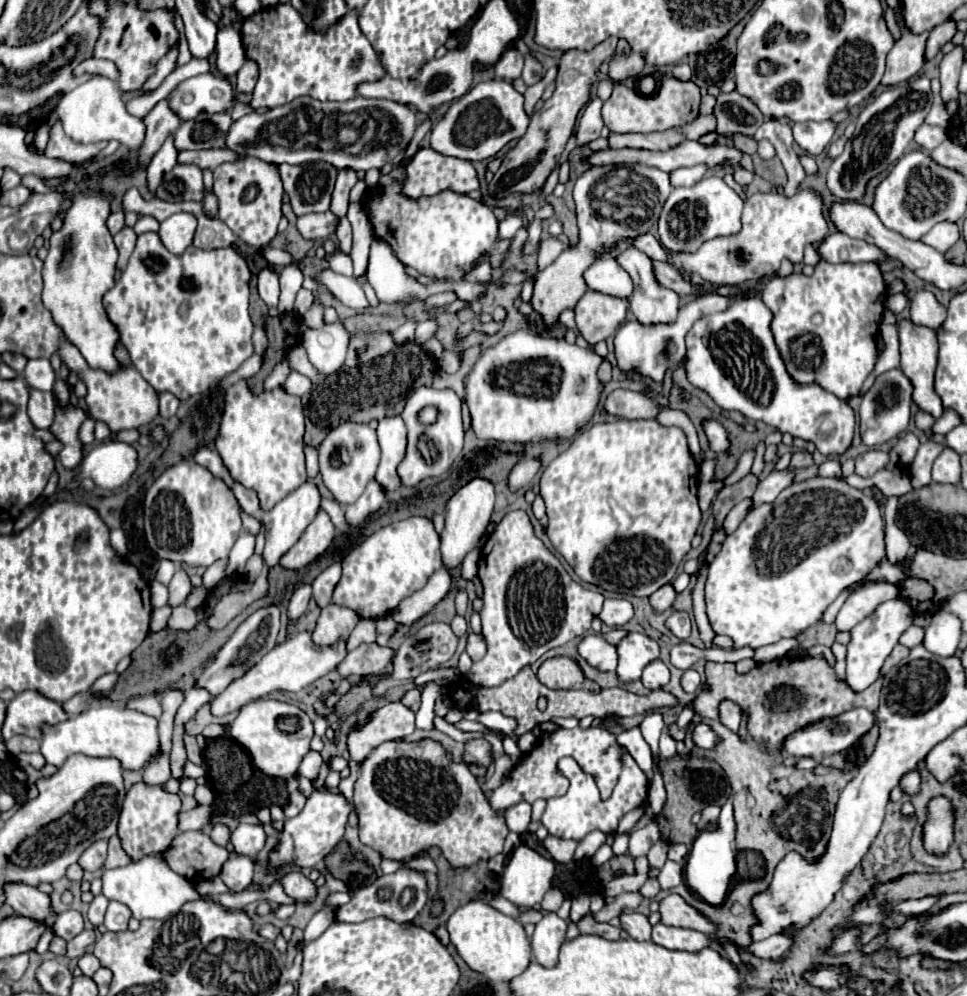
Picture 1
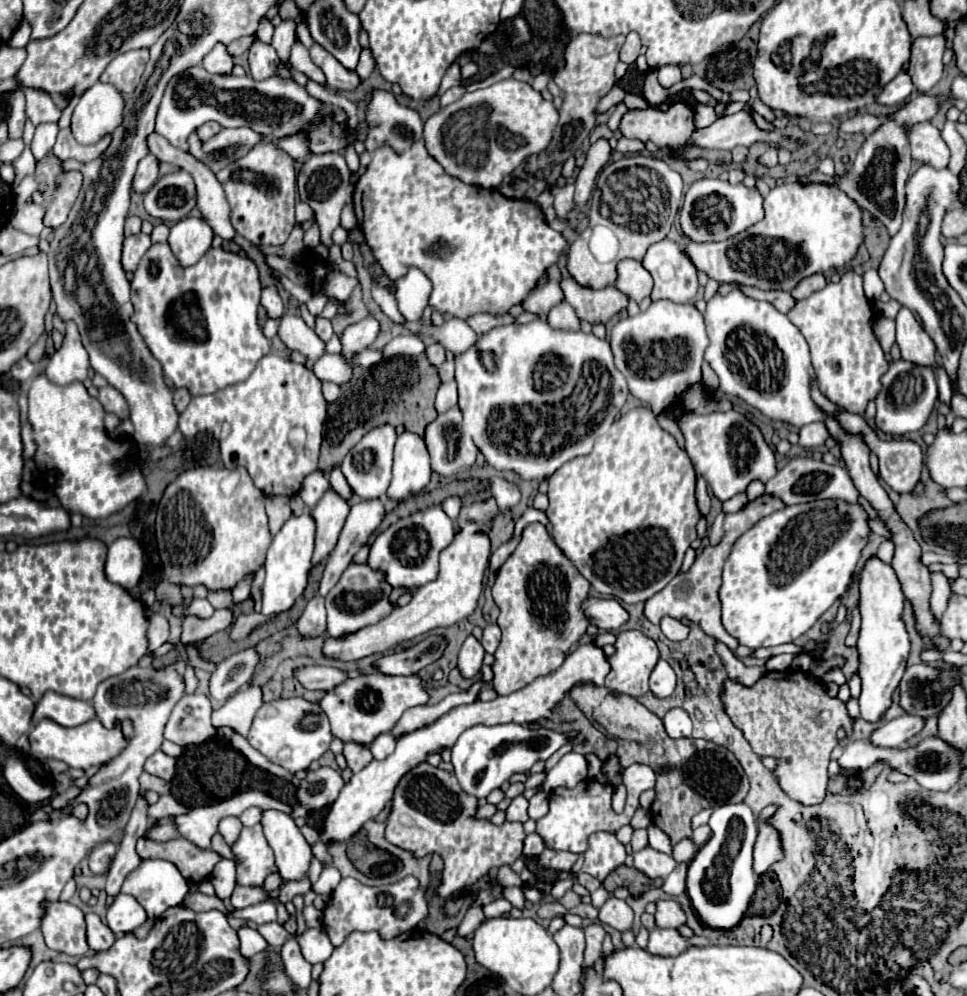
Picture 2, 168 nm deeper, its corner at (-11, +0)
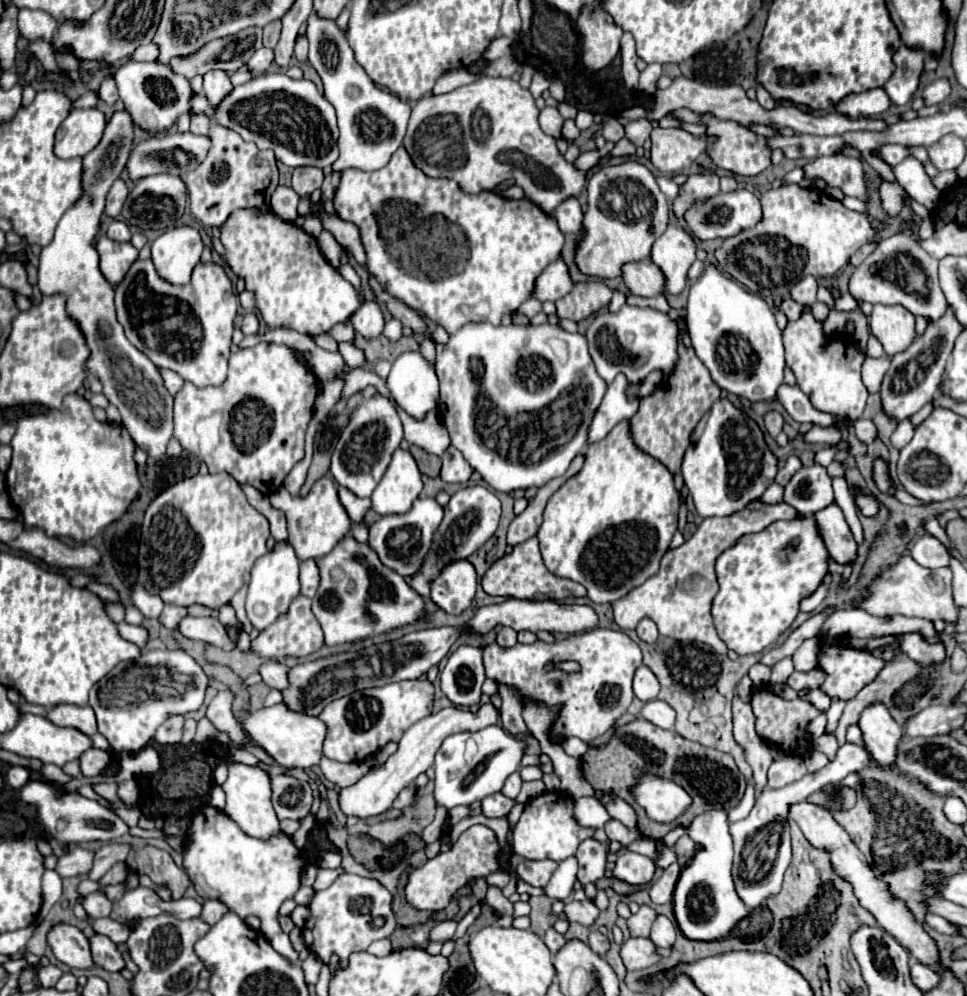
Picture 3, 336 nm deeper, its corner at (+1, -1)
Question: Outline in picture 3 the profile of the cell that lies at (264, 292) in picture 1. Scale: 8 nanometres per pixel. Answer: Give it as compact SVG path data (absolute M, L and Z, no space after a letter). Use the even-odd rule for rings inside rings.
M251 313L251 315L245 315L243 325L241 325L243 335L255 335L257 329L259 329L259 319L257 319L257 315L253 315L253 313Z

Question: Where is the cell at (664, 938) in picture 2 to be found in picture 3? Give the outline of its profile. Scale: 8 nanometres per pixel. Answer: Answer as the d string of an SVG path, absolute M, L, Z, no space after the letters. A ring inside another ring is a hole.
M631 937L631 939L627 939L621 945L619 955L621 955L623 965L627 967L627 971L647 969L647 967L657 965L661 961L661 957L655 951L653 941L651 939L643 939L643 937L637 937L637 939Z

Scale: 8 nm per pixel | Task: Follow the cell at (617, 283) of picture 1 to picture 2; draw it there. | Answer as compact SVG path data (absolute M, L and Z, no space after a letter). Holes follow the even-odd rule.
M621 260L617 268L619 276L615 280L615 286L635 302L641 302L651 294L653 288L653 278L651 274L641 266L637 260Z

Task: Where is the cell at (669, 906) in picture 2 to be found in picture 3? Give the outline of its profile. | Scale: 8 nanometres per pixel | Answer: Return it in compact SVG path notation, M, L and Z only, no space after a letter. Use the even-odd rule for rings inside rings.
M643 905L639 909L639 913L631 915L627 919L627 927L629 927L631 937L649 937L649 931L651 931L651 925L653 925L655 917L657 917L657 913L647 905Z

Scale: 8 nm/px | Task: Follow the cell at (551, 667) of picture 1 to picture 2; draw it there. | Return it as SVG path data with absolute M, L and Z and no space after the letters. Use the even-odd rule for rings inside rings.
M583 684L583 688L571 688L569 696L591 722L595 720L607 732L607 736L611 734L611 738L619 738L621 746L617 748L617 756L621 758L621 764L625 768L633 762L645 762L653 768L653 772L657 774L657 796L651 808L653 824L669 836L673 846L683 838L693 838L691 818L697 812L727 802L743 802L743 798L747 796L749 780L737 758L727 748L717 746L709 740L673 740L667 736L663 722L643 704L639 704L631 696L615 696L615 692L607 692L607 688L603 686L595 688L595 684ZM623 740L627 740L625 744L629 744L627 750L621 750Z

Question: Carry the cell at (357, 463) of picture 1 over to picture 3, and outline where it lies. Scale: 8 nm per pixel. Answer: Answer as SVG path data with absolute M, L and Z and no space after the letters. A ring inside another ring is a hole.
M375 393L373 397L359 403L349 415L349 423L341 431L331 457L331 475L339 485L347 487L357 497L371 497L373 489L377 487L385 469L391 463L391 455L395 453L395 449L399 449L401 441L403 423L399 419L395 405L381 393Z

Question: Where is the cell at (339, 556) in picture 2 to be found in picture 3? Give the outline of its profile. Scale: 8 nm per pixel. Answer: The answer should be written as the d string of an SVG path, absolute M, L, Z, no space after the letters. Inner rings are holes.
M307 559L307 561L301 563L299 581L301 581L301 595L313 597L317 587L319 587L319 569L317 569L313 559Z

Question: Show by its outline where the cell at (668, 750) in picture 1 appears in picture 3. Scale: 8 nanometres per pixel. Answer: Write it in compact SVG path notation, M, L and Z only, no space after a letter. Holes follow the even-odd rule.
M659 699L645 703L639 715L661 729L673 729L673 723L675 723L675 711L665 701L659 701Z

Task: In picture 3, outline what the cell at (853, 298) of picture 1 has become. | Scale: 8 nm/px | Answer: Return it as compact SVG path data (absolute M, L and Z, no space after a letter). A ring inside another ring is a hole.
M809 307L797 321L785 327L783 345L787 365L793 369L797 385L809 397L815 409L833 415L847 415L849 419L857 421L865 409L865 401L869 395L867 387L861 381L861 365L865 357L857 351L855 343L847 341L845 337L827 339L821 327L823 323L813 319Z

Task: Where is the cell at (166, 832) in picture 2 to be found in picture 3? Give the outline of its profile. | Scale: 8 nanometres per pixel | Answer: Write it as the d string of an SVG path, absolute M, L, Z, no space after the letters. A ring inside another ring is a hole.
M107 843L107 845L103 845L101 849L95 851L95 861L93 861L93 867L91 867L87 877L91 881L99 881L115 863L125 861L129 849L131 847L127 843Z

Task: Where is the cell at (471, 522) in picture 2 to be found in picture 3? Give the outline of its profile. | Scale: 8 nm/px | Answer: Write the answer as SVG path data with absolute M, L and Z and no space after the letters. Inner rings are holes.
M455 561L431 583L433 601L447 613L459 615L465 611L477 589L477 575L469 561Z

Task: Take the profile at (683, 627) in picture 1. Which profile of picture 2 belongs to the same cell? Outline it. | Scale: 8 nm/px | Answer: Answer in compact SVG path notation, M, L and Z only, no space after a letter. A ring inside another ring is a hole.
M665 616L661 620L661 630L669 640L685 640L689 636L689 626L683 624L681 620L675 620L669 616Z

